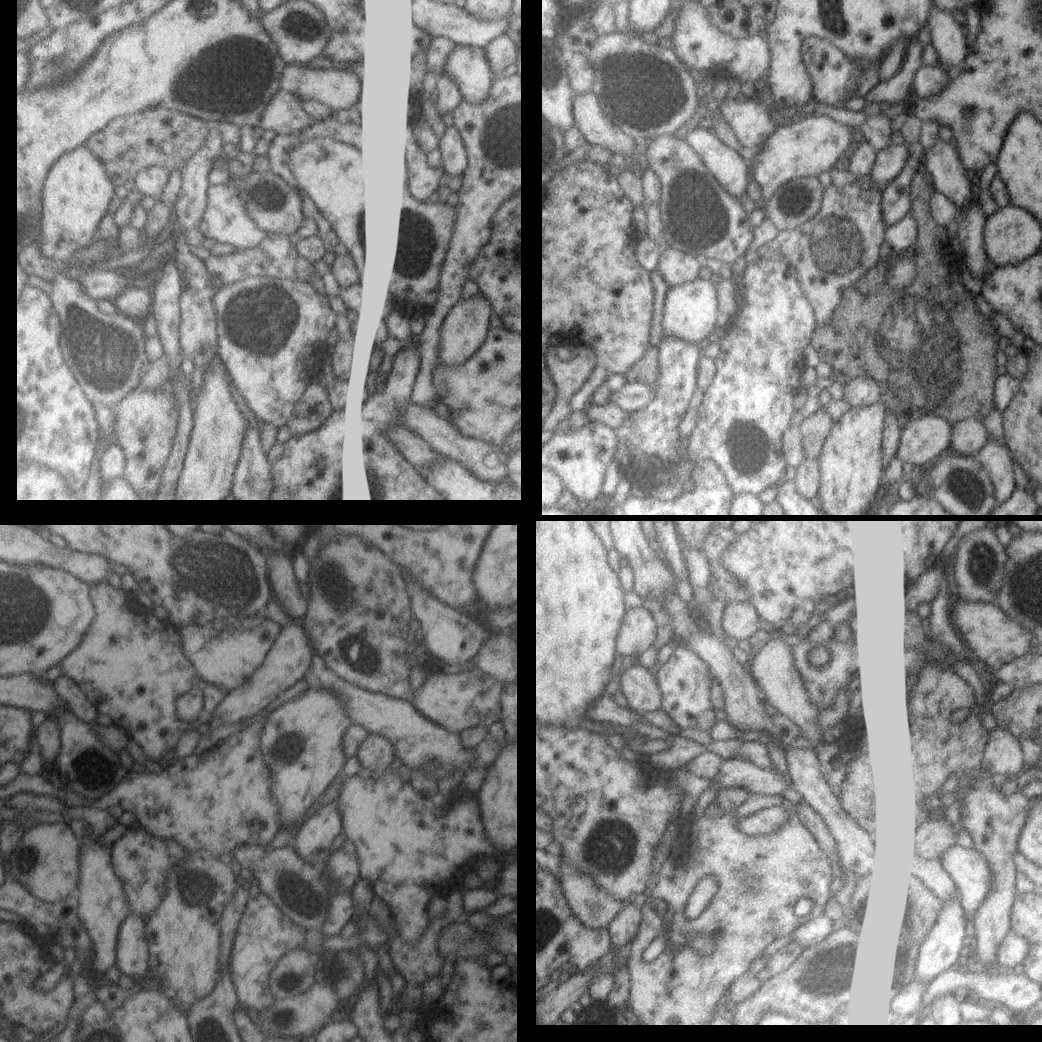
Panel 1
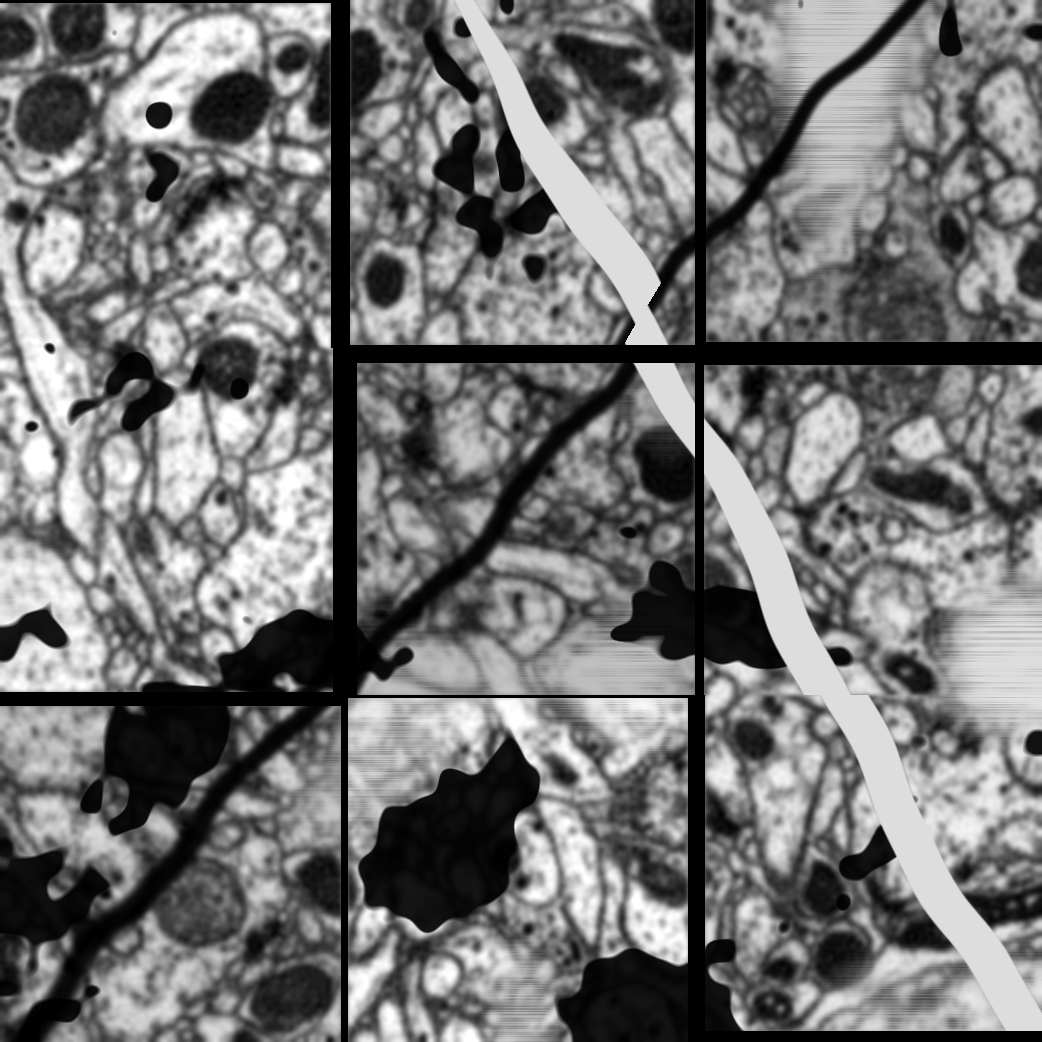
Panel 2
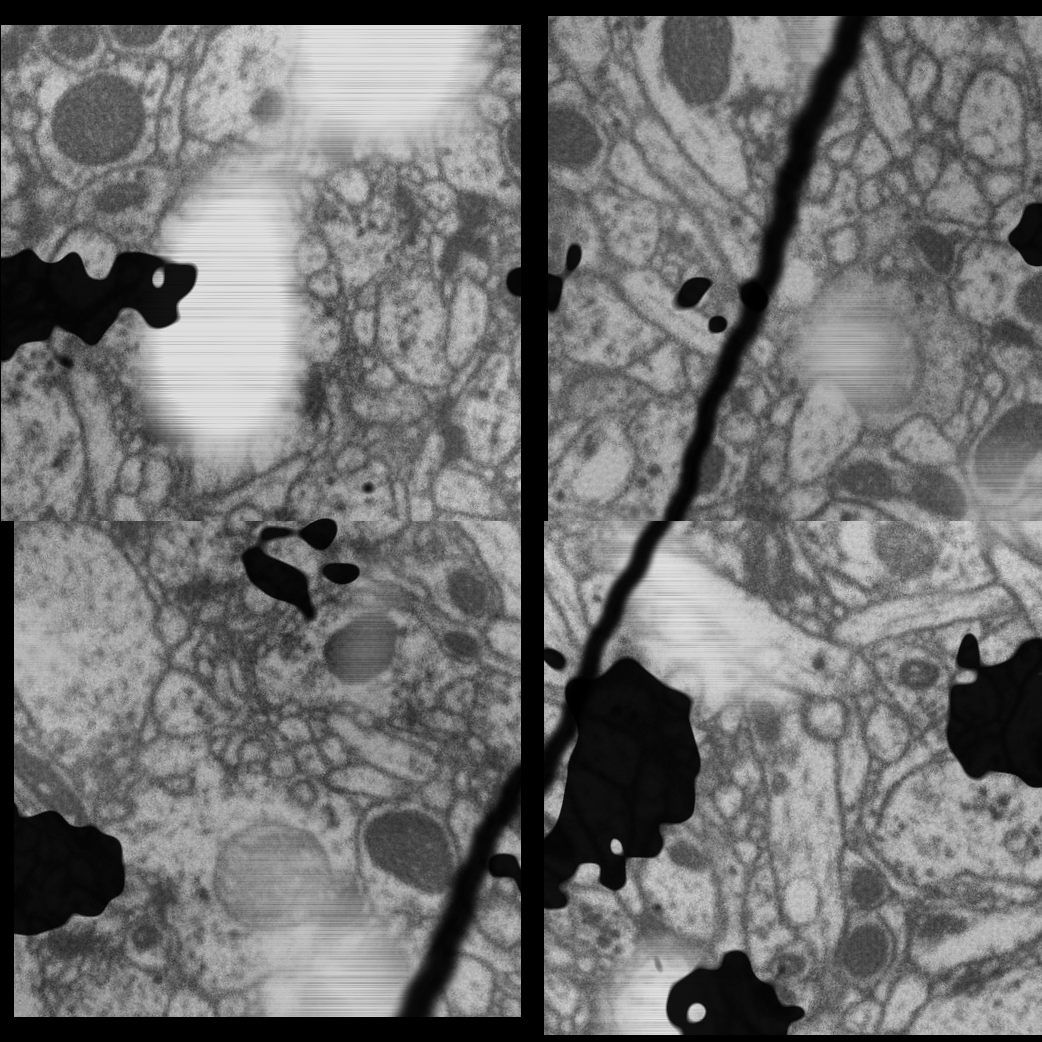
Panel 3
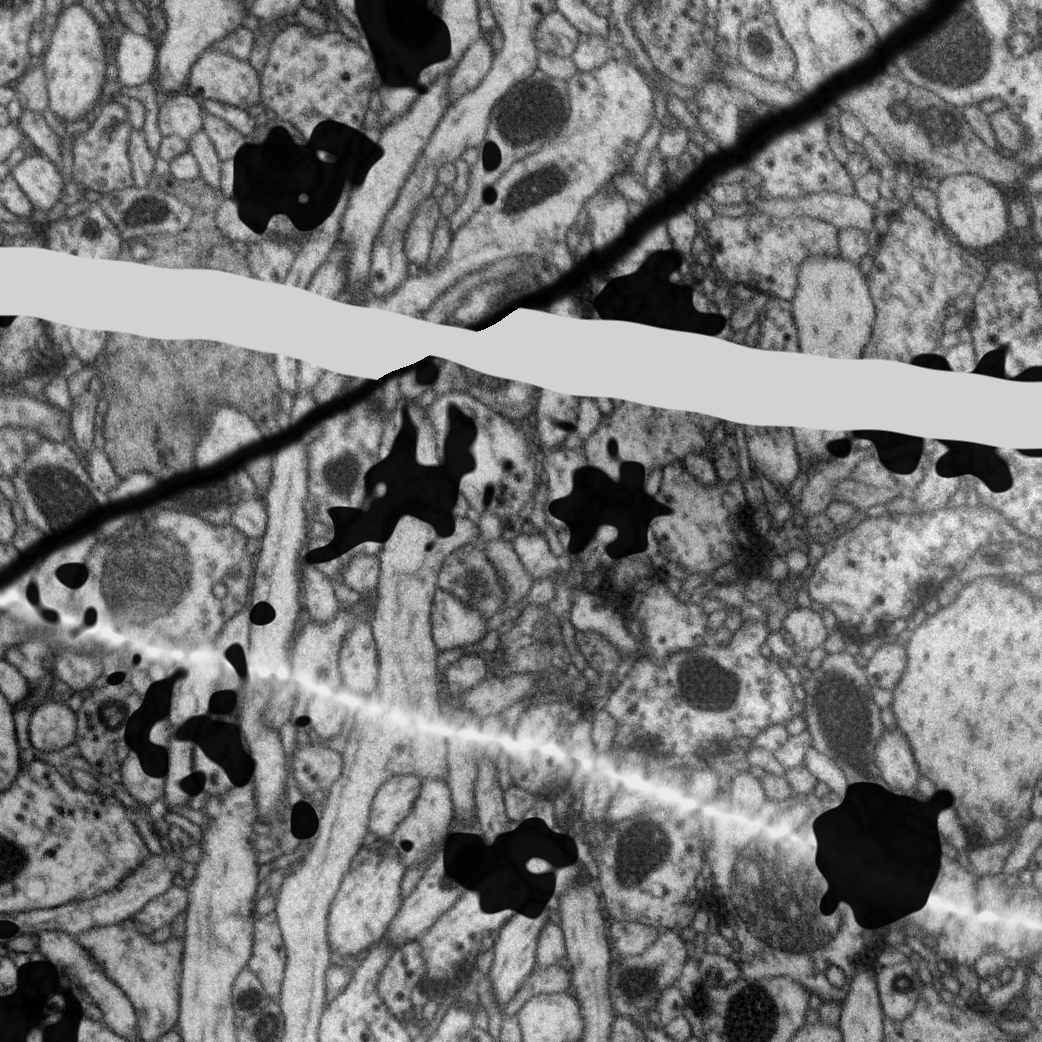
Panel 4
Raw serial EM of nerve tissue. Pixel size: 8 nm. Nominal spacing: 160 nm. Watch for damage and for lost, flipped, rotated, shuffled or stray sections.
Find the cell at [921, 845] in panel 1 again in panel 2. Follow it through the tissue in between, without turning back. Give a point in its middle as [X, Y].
[363, 838]

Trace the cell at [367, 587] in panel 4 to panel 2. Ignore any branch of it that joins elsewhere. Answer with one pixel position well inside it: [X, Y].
[667, 536]

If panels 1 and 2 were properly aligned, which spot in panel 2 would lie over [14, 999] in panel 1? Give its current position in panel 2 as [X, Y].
[495, 1004]

